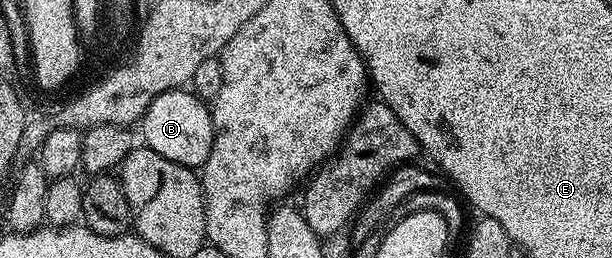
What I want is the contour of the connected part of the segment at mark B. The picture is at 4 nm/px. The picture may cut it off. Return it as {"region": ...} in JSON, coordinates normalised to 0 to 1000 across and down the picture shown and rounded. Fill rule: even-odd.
{"region":[[[314,345],[275,349],[247,388],[245,411],[227,469],[227,496],[242,578],[260,589],[260,605],[273,605],[273,620],[286,636],[327,651],[333,643],[345,589],[348,430],[343,399],[322,376]]]}

